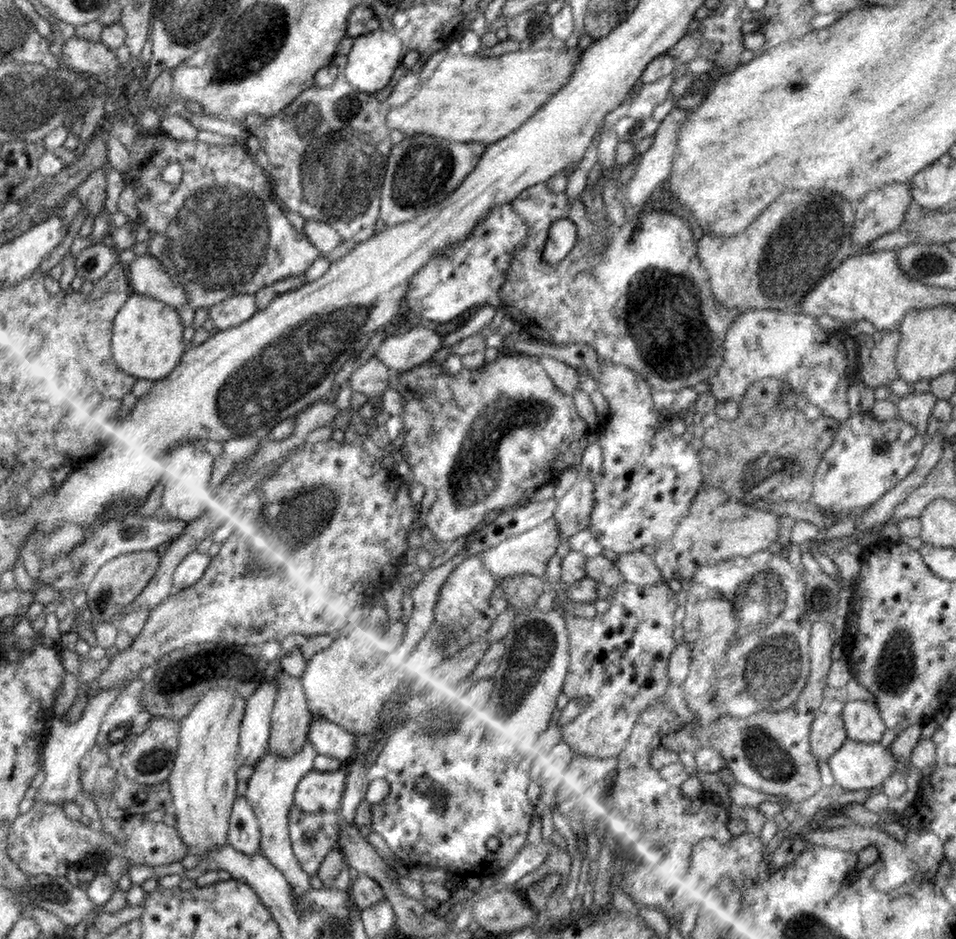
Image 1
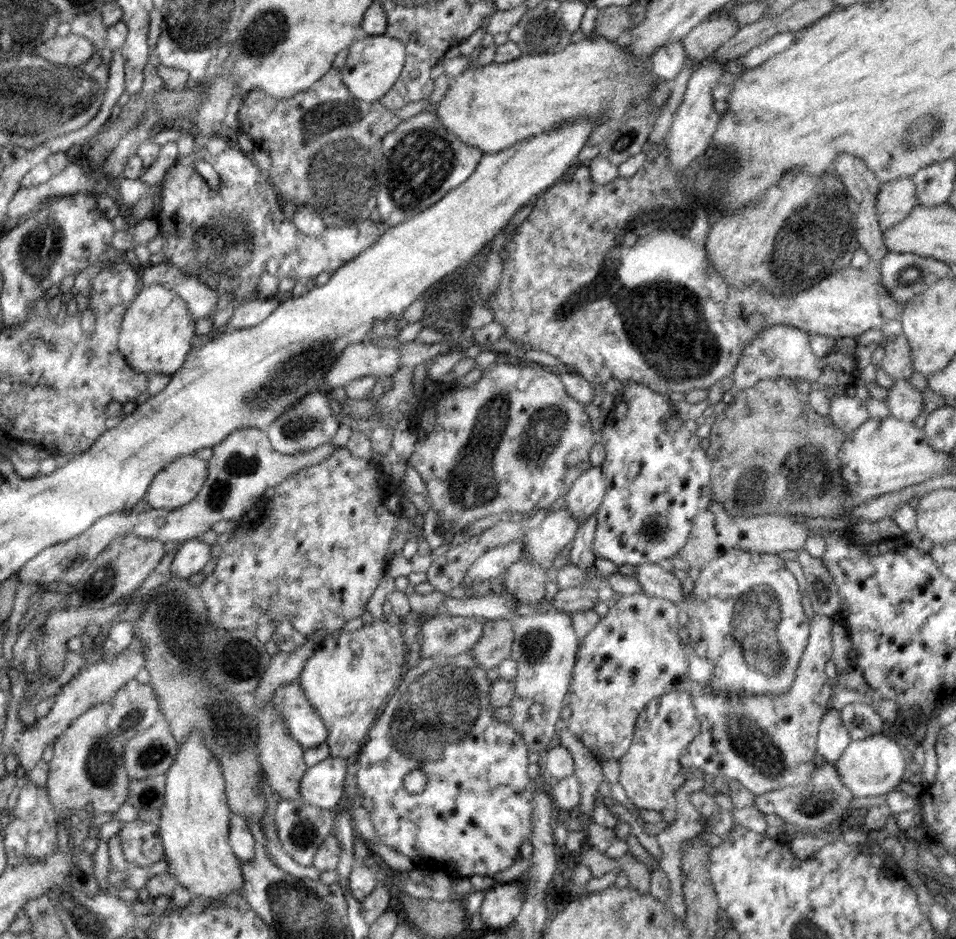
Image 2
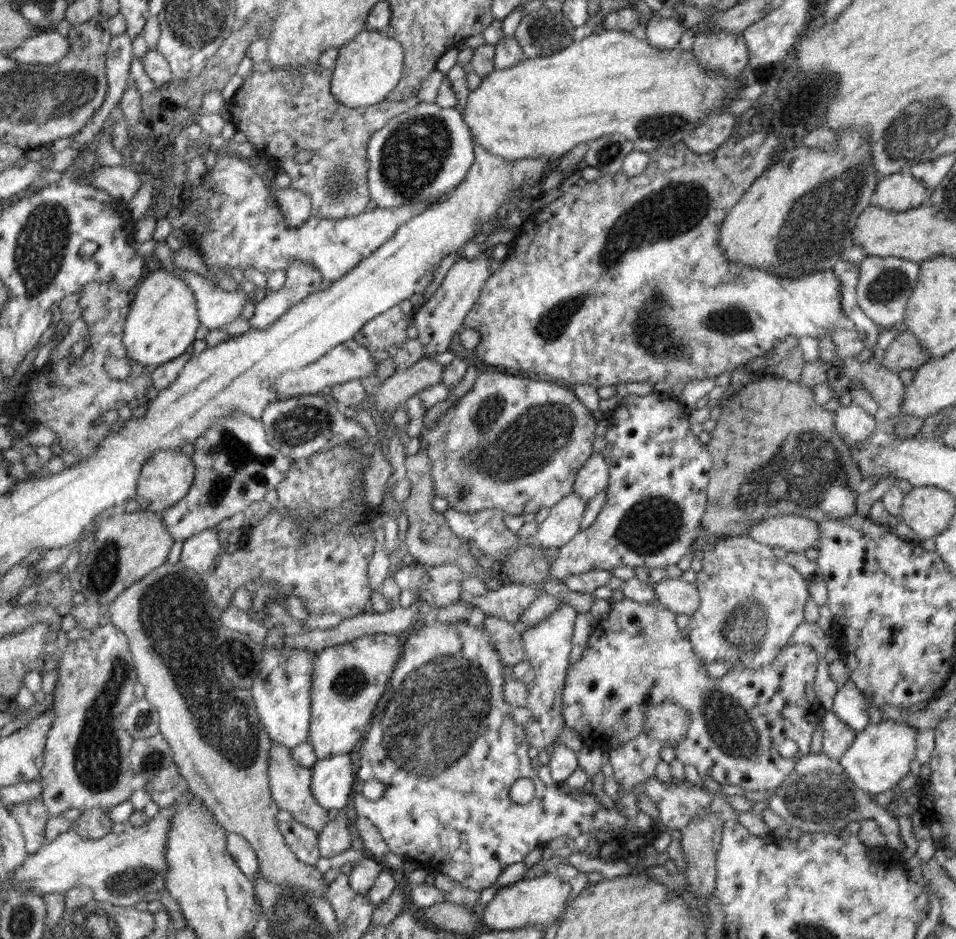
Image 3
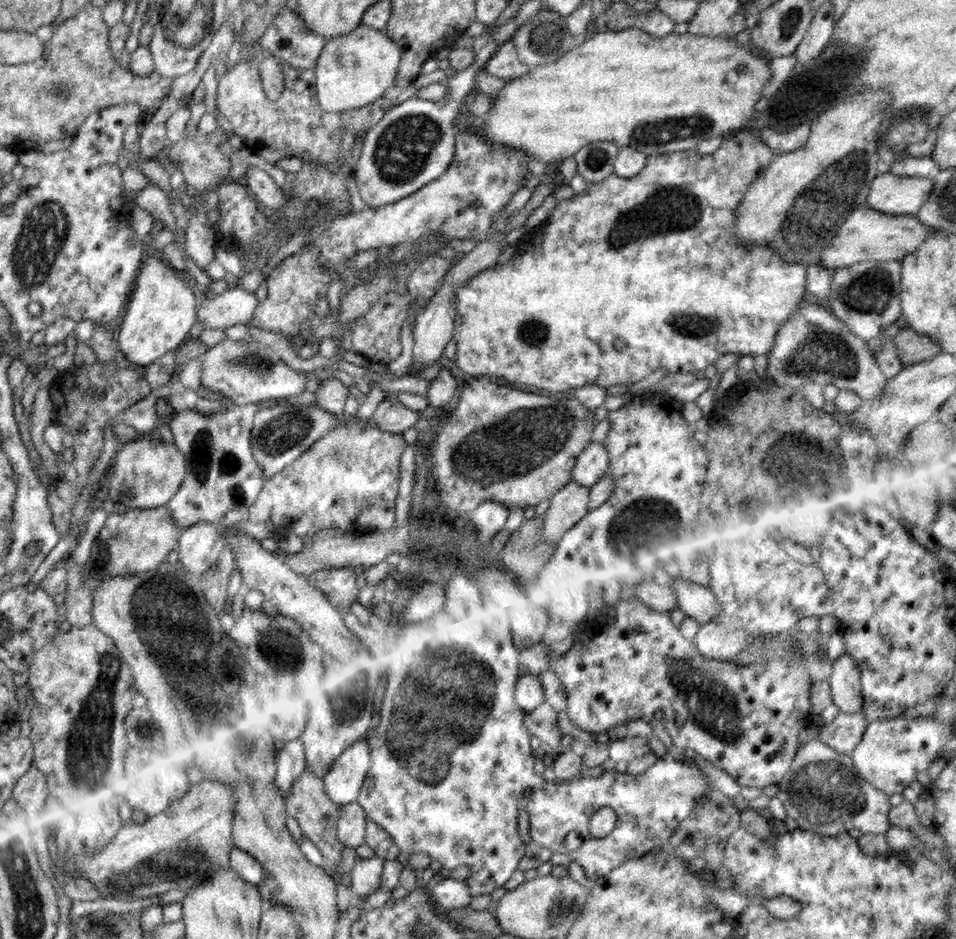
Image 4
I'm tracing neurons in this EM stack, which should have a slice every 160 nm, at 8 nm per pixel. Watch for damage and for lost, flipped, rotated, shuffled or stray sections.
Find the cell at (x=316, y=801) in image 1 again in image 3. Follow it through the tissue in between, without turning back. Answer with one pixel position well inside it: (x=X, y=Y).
(x=332, y=779)

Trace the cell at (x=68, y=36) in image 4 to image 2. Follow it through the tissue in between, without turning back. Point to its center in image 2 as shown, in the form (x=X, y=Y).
(x=27, y=100)

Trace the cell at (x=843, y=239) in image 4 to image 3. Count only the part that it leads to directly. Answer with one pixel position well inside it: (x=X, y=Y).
(x=924, y=233)

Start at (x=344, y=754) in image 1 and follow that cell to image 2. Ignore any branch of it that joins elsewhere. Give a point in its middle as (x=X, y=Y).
(x=305, y=725)

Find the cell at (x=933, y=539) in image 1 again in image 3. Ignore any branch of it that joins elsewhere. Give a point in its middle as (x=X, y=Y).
(x=927, y=511)

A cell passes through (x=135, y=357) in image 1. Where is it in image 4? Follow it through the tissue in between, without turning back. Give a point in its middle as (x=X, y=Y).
(x=163, y=308)

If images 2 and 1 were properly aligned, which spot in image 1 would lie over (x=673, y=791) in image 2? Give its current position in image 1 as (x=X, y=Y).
(x=668, y=787)

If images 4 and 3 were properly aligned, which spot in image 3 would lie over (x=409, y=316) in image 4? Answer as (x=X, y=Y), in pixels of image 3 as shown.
(x=415, y=314)

